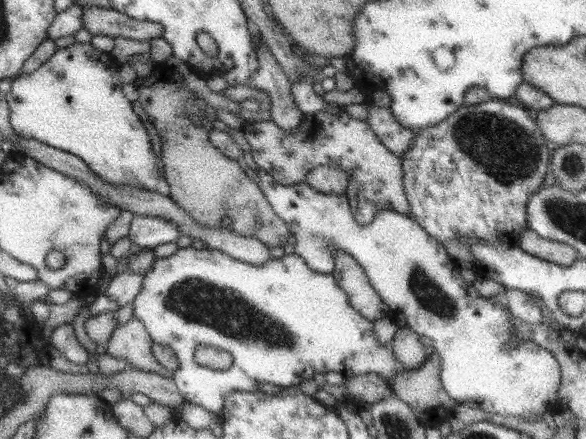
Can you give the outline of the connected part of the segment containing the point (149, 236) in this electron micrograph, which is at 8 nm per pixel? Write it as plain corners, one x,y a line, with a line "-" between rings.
133,215
128,228
129,240
143,249
177,240
179,227
173,221
155,216

